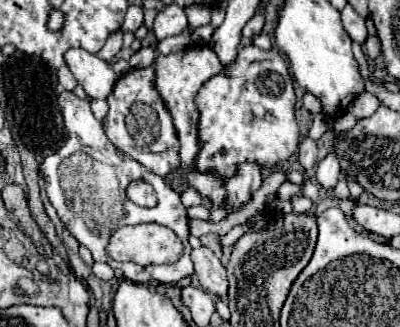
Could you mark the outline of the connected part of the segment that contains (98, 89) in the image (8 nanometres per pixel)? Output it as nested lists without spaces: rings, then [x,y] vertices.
[[[69,49],[65,53],[65,63],[71,69],[77,83],[91,95],[93,99],[107,99],[115,87],[117,75],[111,65],[99,59],[85,49]]]

